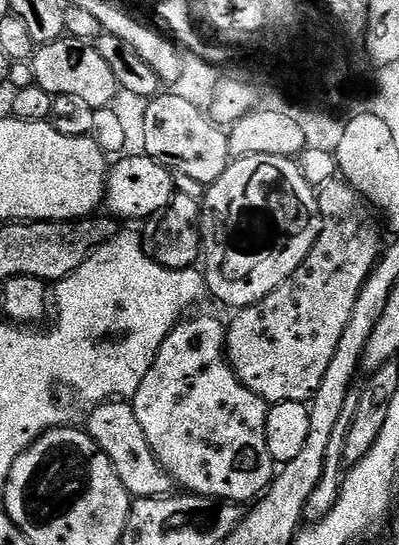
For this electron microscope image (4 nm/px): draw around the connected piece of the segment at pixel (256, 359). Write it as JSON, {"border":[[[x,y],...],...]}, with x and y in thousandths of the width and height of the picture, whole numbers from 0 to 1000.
{"border":[[[865,328],[794,341],[792,352],[807,415],[782,461],[772,461],[762,483],[752,483],[752,490],[742,490],[742,497],[692,527],[692,534],[637,560],[594,569],[584,576],[586,591],[574,591],[566,606],[566,661],[602,703],[669,739],[774,738],[784,728],[812,697],[812,681],[822,681],[822,666],[832,666],[832,651],[842,651],[842,629],[852,629],[852,615],[862,615],[862,600],[872,600],[872,585],[882,585],[882,563],[892,563],[892,549],[940,490],[960,448],[947,406],[937,400],[940,385]]]}

